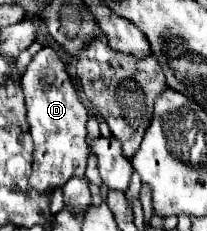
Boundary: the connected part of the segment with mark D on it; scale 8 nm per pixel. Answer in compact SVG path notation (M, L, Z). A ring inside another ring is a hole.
M42 48L32 58L26 74L22 76L22 90L26 98L30 136L34 140L34 172L30 176L30 186L38 192L54 192L74 176L84 178L90 154L86 144L88 110L80 102L78 92L54 48Z

